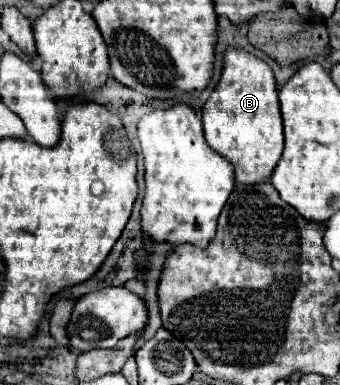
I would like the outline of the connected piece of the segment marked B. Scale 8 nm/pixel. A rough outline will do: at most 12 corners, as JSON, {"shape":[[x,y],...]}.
{"shape":[[237,48],[203,106],[207,144],[235,184],[283,154],[271,68]]}

